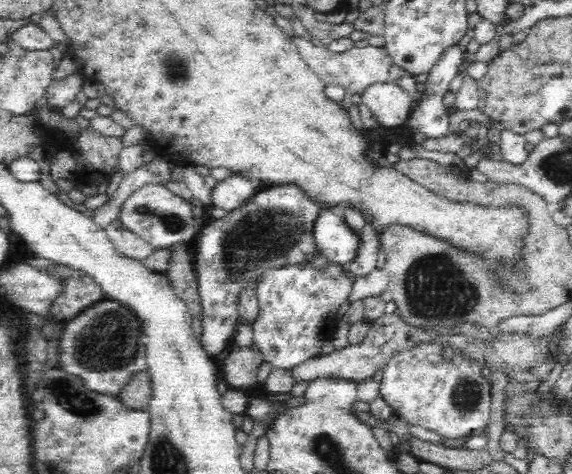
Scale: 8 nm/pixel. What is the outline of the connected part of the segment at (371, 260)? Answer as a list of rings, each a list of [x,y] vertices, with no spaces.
[[[365,224],[358,237],[357,255],[353,261],[345,263],[344,267],[357,277],[367,275],[377,268],[379,251],[378,234],[370,225]]]

